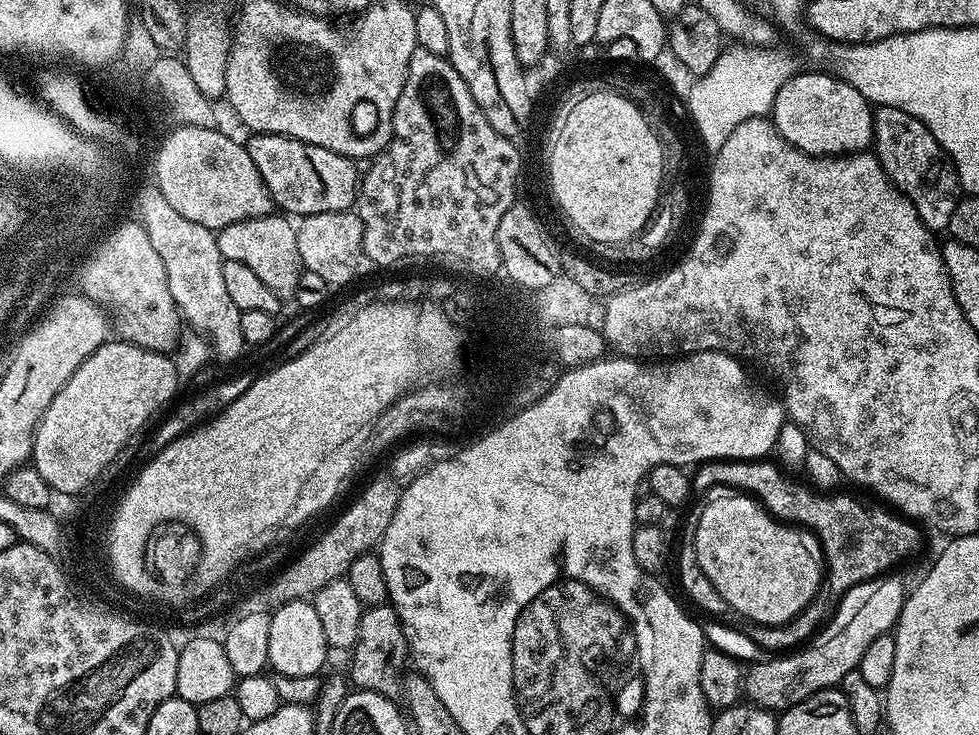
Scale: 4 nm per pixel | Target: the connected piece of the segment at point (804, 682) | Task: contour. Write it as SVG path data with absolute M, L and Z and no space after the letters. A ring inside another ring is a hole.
M884 574L853 586L841 597L831 620L812 636L807 646L791 654L766 658L770 660L754 665L749 672L747 669L742 680L743 695L755 707L783 710L793 708L823 688L839 686L846 674L859 669L862 654L870 642L879 636L889 635L896 627L904 605L906 587L898 577L892 575L894 574Z

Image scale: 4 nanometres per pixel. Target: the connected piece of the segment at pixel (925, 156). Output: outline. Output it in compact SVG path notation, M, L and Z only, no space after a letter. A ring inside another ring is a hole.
M881 104L872 113L872 144L884 173L899 192L910 198L914 210L918 210L918 218L922 218L932 233L943 233L957 202L962 199L962 189L951 158L944 153L934 134L930 134L921 120L906 114L906 110Z

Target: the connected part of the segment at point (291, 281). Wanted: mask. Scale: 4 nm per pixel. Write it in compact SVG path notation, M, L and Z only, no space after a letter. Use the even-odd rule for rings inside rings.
M273 214L234 222L216 232L216 241L218 250L225 260L246 262L246 266L250 266L250 270L254 270L254 274L258 274L258 278L266 282L266 286L276 297L295 297L302 268L298 263L296 230L293 221L287 215Z

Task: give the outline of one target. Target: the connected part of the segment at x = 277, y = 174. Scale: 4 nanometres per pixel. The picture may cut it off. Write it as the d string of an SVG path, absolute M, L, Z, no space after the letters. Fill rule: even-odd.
M252 134L247 138L250 158L254 166L258 166L258 174L262 174L262 182L268 187L272 203L277 209L303 218L310 214L347 212L355 205L358 172L356 176L357 165L349 157L289 136Z

